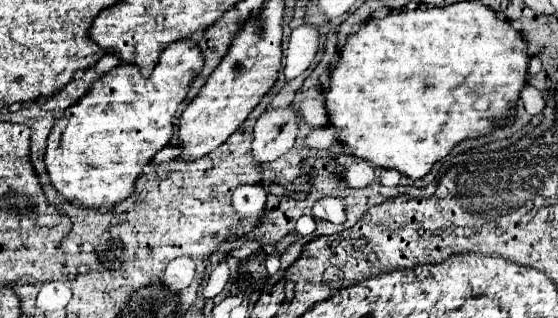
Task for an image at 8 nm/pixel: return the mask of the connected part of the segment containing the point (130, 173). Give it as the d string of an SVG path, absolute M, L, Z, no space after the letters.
M178 40L170 44L150 78L144 78L134 64L116 66L100 80L96 80L88 94L78 100L78 104L70 106L64 116L56 122L48 136L48 146L44 154L46 170L52 186L72 204L80 204L82 208L112 208L134 192L134 182L142 168L152 160L152 156L164 148L172 138L172 118L176 114L178 104L186 98L188 86L194 76L200 74L204 66L204 56L198 46L190 40Z

